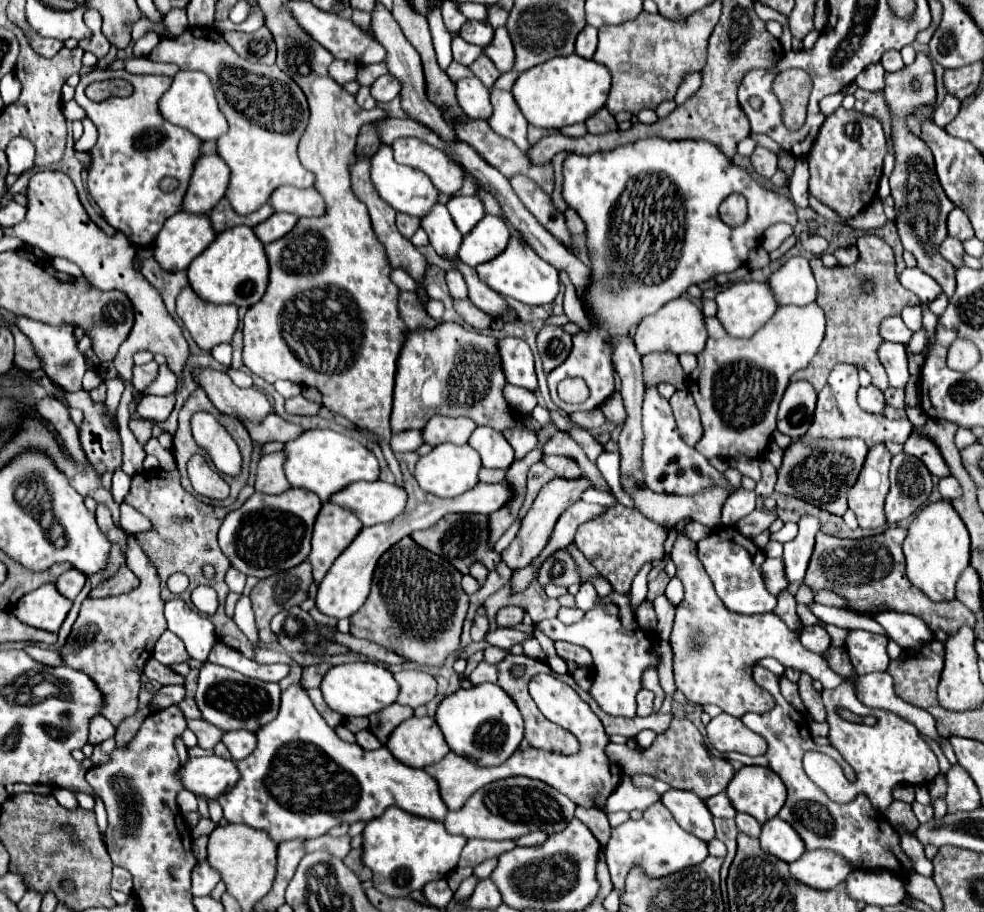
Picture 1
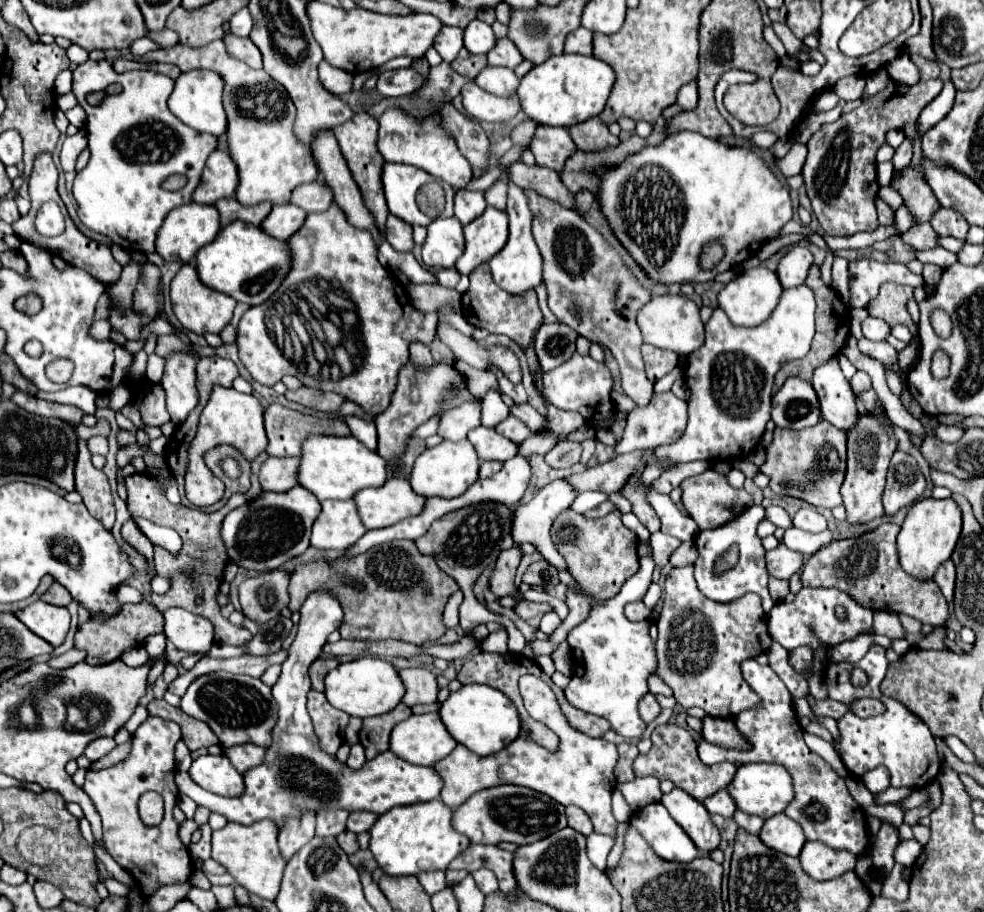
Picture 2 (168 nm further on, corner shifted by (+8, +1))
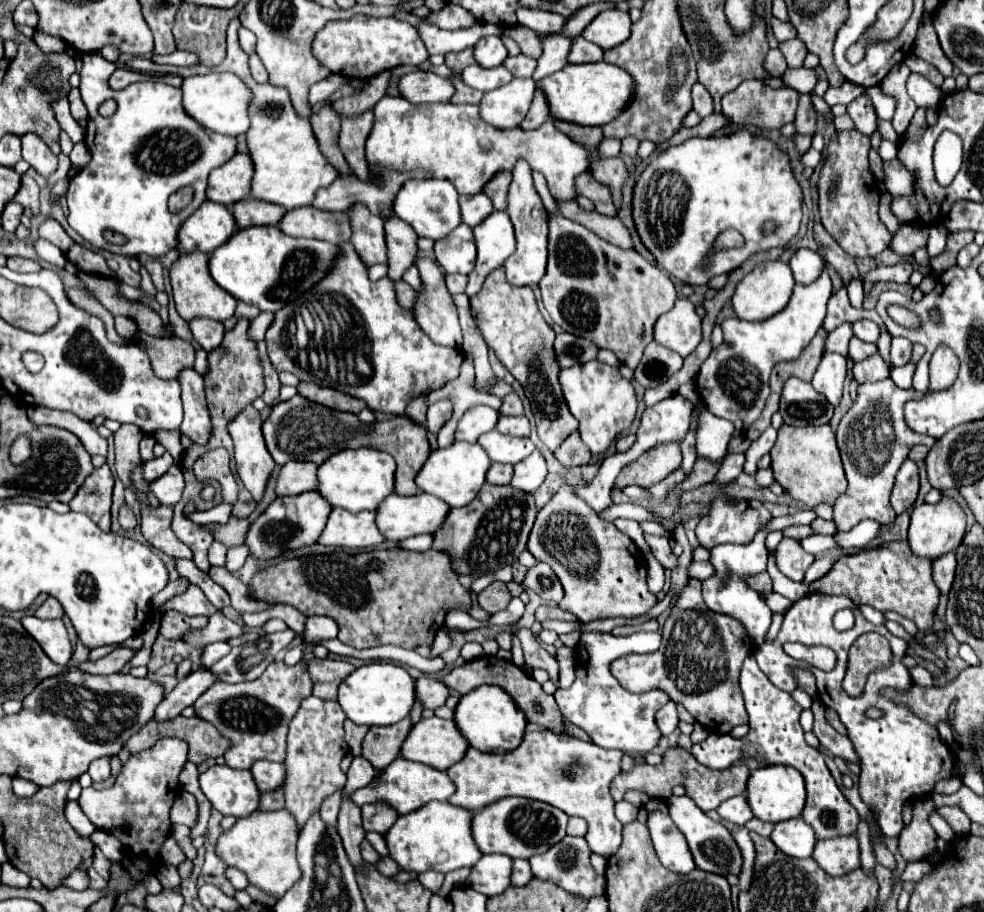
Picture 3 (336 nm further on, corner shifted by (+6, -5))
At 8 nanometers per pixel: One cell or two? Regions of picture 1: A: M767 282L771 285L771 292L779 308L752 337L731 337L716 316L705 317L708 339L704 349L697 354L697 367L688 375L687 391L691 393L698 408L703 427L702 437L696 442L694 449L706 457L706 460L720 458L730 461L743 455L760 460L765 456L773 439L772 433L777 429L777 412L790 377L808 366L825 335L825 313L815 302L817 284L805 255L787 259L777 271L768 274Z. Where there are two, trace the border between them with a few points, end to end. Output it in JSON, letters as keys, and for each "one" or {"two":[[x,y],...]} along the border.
{"A":{"two":[[814,302],[803,305],[783,304],[779,306]]}}

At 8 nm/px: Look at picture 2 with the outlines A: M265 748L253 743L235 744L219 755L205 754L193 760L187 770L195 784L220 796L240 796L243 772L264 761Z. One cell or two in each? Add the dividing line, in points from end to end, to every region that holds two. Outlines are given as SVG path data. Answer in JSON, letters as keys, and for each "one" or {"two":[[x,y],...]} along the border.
{"A":{"two":[[224,752],[231,765],[242,774]]}}

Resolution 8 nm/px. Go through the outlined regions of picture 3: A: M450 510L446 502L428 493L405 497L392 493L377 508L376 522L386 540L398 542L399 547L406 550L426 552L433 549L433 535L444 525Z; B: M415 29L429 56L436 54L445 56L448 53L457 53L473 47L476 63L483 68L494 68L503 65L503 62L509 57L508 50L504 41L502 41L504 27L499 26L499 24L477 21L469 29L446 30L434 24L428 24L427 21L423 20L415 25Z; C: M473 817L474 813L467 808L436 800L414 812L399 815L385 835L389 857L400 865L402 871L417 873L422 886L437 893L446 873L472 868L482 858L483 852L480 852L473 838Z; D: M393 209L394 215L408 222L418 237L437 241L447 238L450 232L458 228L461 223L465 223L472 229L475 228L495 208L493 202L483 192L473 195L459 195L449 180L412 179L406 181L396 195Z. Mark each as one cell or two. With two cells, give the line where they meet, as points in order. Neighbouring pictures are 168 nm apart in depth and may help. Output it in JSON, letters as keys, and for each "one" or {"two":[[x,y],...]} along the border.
{"A":{"two":[[432,535],[429,533],[413,535],[399,543]]},"B":{"two":[[501,36],[485,35],[473,47]]},"C":{"two":[[418,874],[421,871],[435,869],[444,875]]},"D":{"two":[[459,195],[458,204],[462,222]]}}

